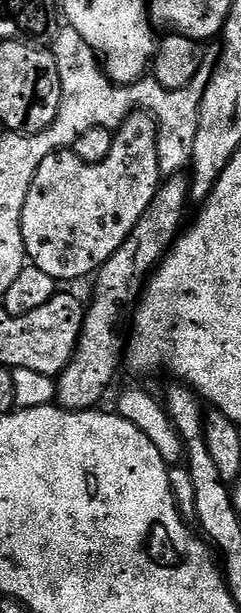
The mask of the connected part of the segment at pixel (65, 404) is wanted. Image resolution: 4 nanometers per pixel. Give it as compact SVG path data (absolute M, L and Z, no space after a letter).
M185 175L166 176L157 186L157 194L151 199L147 211L143 211L139 223L135 223L131 235L127 235L115 255L111 255L111 259L107 259L107 263L97 270L97 286L93 289L93 298L87 301L81 337L71 355L71 363L67 363L55 381L55 401L60 408L69 409L73 413L96 410L109 384L116 379L117 368L123 365L121 320L124 317L126 320L143 292L143 282L161 264L162 257L182 232L186 220L185 208L191 205L189 182L190 178Z

